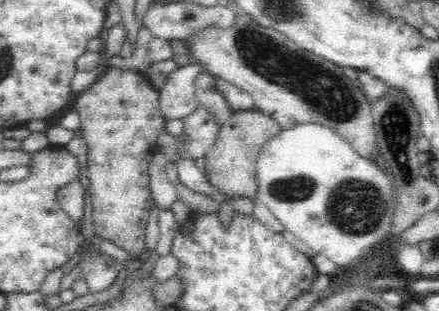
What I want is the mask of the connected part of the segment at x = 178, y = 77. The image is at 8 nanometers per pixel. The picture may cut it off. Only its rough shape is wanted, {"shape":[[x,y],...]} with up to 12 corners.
{"shape":[[190,61],[168,75],[158,91],[164,119],[197,111],[193,81],[203,66]]}

